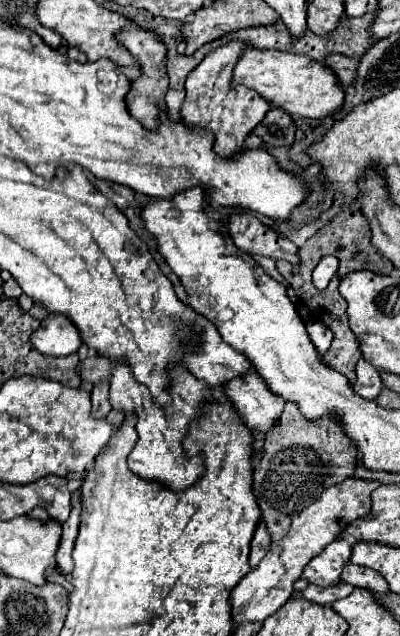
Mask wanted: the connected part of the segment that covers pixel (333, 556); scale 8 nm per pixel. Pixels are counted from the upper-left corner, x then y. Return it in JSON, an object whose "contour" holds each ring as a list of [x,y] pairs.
{"contour":[[[337,539],[305,565],[301,577],[315,585],[335,585],[341,581],[341,569],[349,557],[351,545],[345,539]]]}

